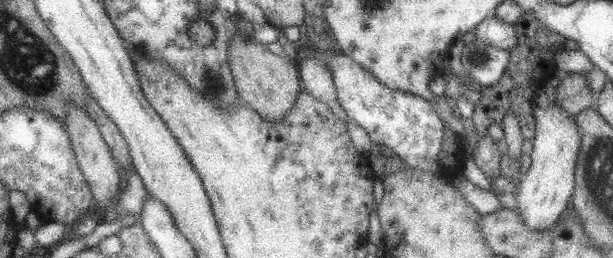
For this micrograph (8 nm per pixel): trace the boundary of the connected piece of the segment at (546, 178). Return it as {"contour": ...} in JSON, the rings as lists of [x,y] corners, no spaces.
{"contour":[[[555,103],[547,107],[534,108],[535,137],[530,168],[519,186],[512,193],[517,200],[516,213],[528,229],[543,232],[559,222],[561,213],[567,209],[575,190],[575,170],[581,148],[581,133],[576,117],[565,113]]]}

